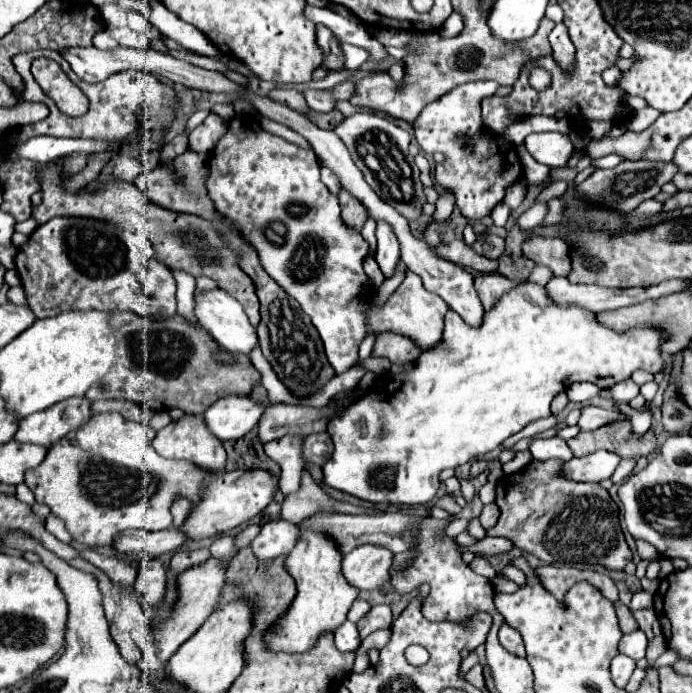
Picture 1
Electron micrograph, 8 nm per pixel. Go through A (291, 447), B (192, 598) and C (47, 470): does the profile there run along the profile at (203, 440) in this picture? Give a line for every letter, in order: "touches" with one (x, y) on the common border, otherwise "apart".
A: apart
B: apart
C: touches (178, 459)

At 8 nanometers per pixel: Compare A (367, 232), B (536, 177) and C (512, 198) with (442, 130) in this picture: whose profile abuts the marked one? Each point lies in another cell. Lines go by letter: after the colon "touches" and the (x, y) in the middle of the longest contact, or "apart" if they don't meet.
A: apart
B: touches (520, 161)
C: touches (508, 188)

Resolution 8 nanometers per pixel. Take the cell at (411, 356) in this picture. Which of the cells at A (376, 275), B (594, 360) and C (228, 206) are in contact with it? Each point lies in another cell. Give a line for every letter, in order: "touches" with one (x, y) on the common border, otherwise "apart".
A: apart
B: touches (417, 359)
C: touches (405, 336)

